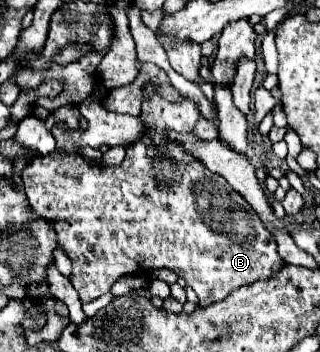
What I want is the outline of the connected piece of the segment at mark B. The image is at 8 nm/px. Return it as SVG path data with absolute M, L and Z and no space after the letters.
M147 86L145 88L145 96L147 96L147 102L143 104L143 114L139 116L145 126L149 128L147 134L151 134L149 138L145 136L143 142L137 142L135 146L127 148L127 156L121 164L117 166L106 166L105 164L98 164L93 162L86 162L83 160L81 154L59 154L59 150L55 150L53 154L49 156L41 156L41 158L35 158L31 160L25 170L23 170L23 184L25 184L25 194L29 198L29 206L43 218L51 218L53 220L53 228L57 230L57 240L59 240L59 246L63 248L63 252L69 256L71 264L73 264L73 288L79 292L79 298L81 302L91 302L91 300L97 300L99 296L103 296L105 292L111 290L111 286L125 274L131 274L131 272L137 272L137 270L161 270L161 268L167 268L171 272L175 272L179 278L183 278L193 290L195 294L199 296L199 306L205 308L217 300L223 300L225 296L229 296L233 290L241 288L241 286L247 286L247 284L253 284L257 280L265 280L269 276L273 276L275 272L279 272L283 268L283 260L277 252L277 246L275 246L275 240L273 236L263 228L259 216L255 214L255 210L251 210L251 206L247 206L247 202L243 198L239 198L239 194L235 194L235 190L231 190L231 186L227 186L227 182L223 182L223 178L219 178L219 174L211 174L199 160L195 160L191 154L185 152L183 146L175 144L175 142L169 142L165 140L163 136L167 134L167 130L177 130L177 132L193 132L193 126L197 124L199 120L199 110L197 106L187 100L187 98L181 98L179 104L169 104L165 98L161 96L155 96L153 94L153 86Z

